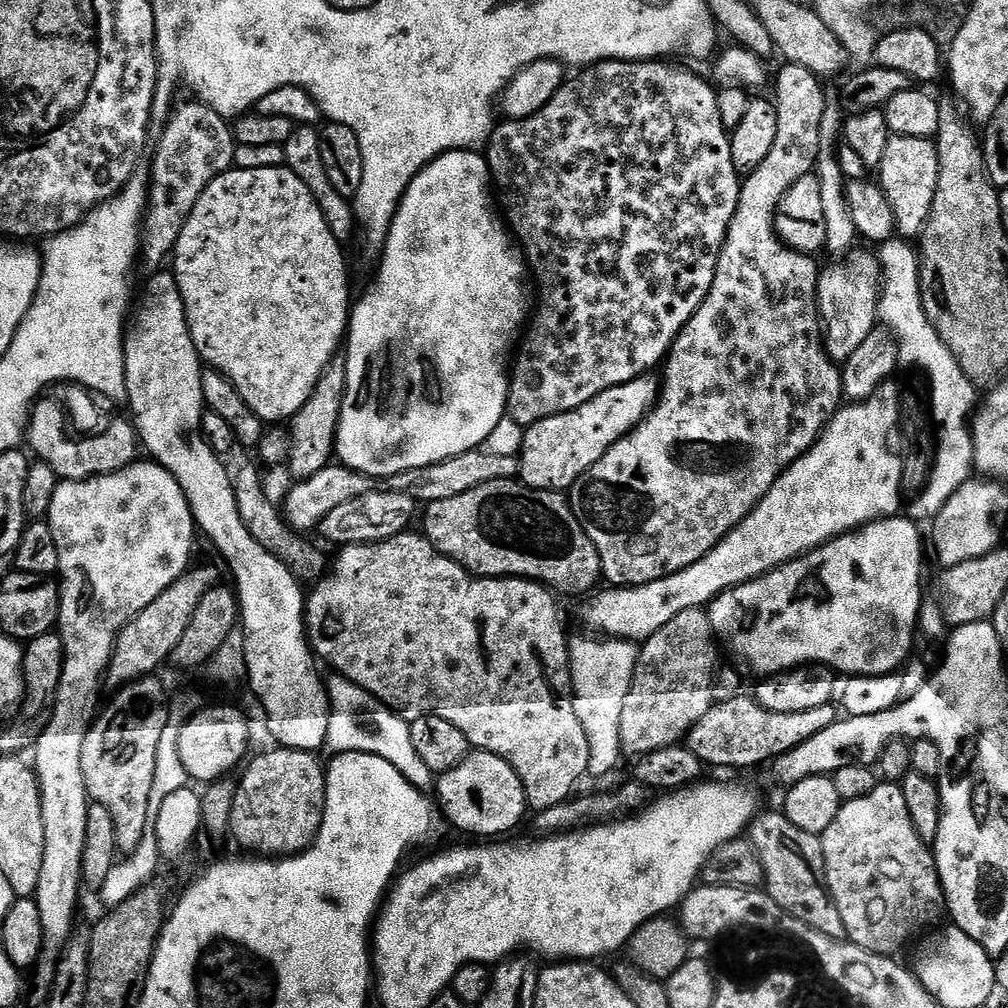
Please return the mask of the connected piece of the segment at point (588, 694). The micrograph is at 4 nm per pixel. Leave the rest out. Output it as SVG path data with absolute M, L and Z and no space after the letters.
M576 636L571 637L568 645L568 660L572 663L572 695L574 697L574 710L578 714L578 722L582 722L582 730L586 730L586 742L590 742L590 762L588 763L588 776L608 776L622 761L622 753L620 751L620 723L622 722L622 706L626 706L626 694L630 694L630 686L634 678L634 670L636 663L640 657L640 648L633 641L618 640L615 638L599 638L595 640L592 636Z

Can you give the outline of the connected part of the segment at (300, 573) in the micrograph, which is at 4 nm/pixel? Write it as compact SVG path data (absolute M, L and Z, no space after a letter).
M244 464L240 469L235 469L232 485L242 522L252 531L254 538L258 538L258 542L262 546L266 546L266 550L274 553L301 581L315 581L326 570L326 560L324 564L323 554L314 545L307 544L303 535L297 534L289 528L277 505L268 501L264 493L264 483L262 477L260 478L259 470L252 464Z

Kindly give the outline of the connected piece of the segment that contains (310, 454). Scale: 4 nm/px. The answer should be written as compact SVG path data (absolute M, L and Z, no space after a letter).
M347 355L333 356L326 370L322 370L310 398L306 398L306 406L302 406L302 410L298 410L298 414L290 421L292 432L290 431L286 465L288 464L293 479L297 481L310 478L331 463L336 448L336 430L342 414L342 402L346 394L347 369Z

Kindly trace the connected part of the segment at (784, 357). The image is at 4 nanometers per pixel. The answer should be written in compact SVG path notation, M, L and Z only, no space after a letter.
M785 63L780 73L775 73L776 96L774 103L778 114L778 134L774 137L774 146L770 146L770 154L766 154L766 162L743 177L740 185L740 197L734 218L728 227L724 245L718 258L718 266L714 274L714 282L710 286L710 294L702 302L702 306L690 318L690 322L672 344L672 350L663 365L662 393L658 403L645 416L642 423L633 428L627 436L623 436L606 455L598 461L589 472L585 472L570 489L570 503L573 514L578 518L582 530L594 542L600 555L600 570L605 581L612 586L637 588L650 582L658 582L658 578L666 578L670 574L678 574L678 570L686 570L686 566L694 566L698 558L706 558L718 542L722 542L750 515L758 506L758 502L774 486L776 479L789 468L798 457L812 449L812 445L820 438L828 421L840 411L844 395L844 377L841 369L829 359L822 345L822 325L816 306L816 281L821 279L822 272L816 269L811 255L795 252L781 243L776 235L774 215L781 198L798 182L798 178L809 175L820 159L820 127L824 124L824 88L821 77L815 76L806 66Z

